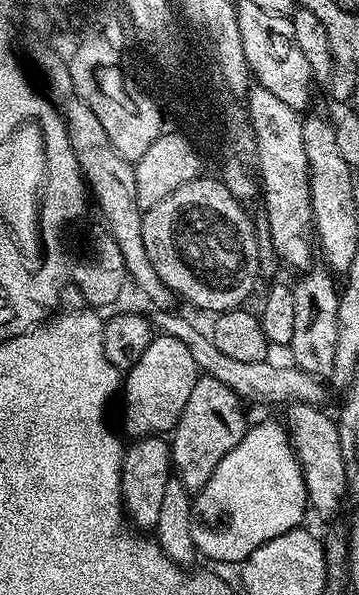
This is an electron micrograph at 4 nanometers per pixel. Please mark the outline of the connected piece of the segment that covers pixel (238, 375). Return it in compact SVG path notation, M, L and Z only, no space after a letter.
M208 333L193 334L189 338L187 348L191 351L191 356L195 359L198 371L202 375L219 380L231 388L241 397L242 403L249 402L306 402L308 406L321 406L325 398L326 383L314 374L308 374L292 364L286 366L276 366L272 360L256 362L255 360L231 360L231 356L226 356L220 348L215 348L212 337Z

